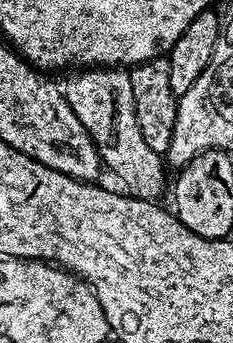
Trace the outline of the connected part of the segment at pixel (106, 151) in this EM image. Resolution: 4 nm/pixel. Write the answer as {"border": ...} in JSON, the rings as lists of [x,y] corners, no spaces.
{"border":[[[95,66],[75,71],[75,76],[64,80],[68,106],[80,118],[80,126],[88,130],[103,165],[123,184],[127,193],[141,200],[161,201],[162,191],[167,191],[167,165],[163,157],[140,134],[140,122],[136,118],[136,102],[132,94],[129,71],[118,66]]]}

